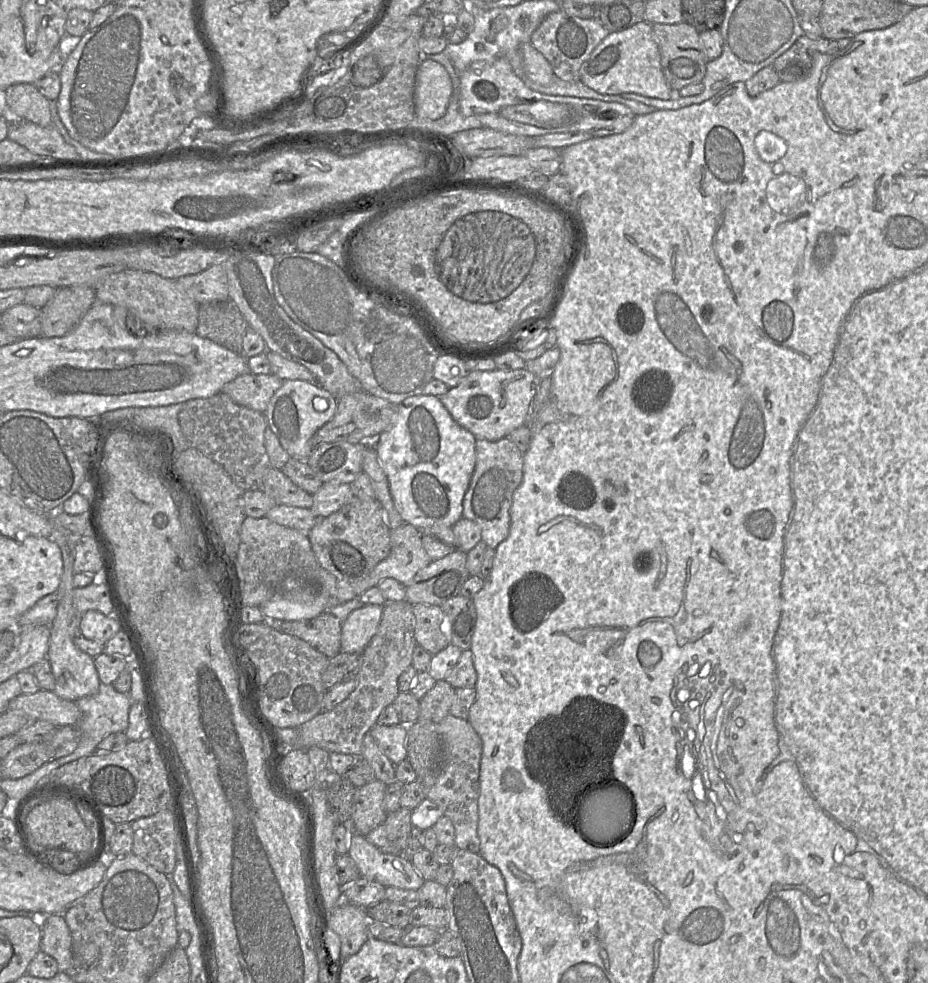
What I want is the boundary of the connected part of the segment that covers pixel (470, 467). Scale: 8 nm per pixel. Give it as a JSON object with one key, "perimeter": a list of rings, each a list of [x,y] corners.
{"perimeter":[[[414,395],[406,398],[402,403],[396,406],[395,420],[392,425],[383,433],[381,433],[375,440],[369,441],[368,444],[373,444],[379,457],[379,461],[385,471],[390,493],[392,495],[394,504],[404,522],[418,528],[419,530],[427,529],[433,526],[449,526],[453,525],[462,518],[463,499],[469,487],[475,465],[476,465],[476,438],[475,436],[459,425],[448,412],[446,407],[441,402],[440,398],[434,395]]]}

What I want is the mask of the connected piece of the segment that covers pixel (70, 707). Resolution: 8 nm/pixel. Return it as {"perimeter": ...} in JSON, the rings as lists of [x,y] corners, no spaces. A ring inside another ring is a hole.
{"perimeter":[[[39,689],[34,694],[20,694],[12,699],[8,705],[8,710],[21,710],[36,720],[44,720],[52,723],[56,727],[74,726],[78,723],[81,712],[75,701],[60,698],[53,691]]]}

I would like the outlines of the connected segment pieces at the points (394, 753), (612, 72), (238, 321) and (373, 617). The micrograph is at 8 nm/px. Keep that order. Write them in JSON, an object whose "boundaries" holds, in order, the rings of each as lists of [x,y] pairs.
{"boundaries":[[[[376,724],[370,730],[370,734],[395,766],[407,759],[406,737],[408,726],[403,724],[392,726]]],[[[646,21],[639,22],[619,32],[612,32],[604,38],[582,64],[579,78],[584,85],[601,94],[621,95],[623,93],[635,93],[662,100],[679,97],[679,92],[673,91],[666,83],[652,24]]],[[[230,299],[199,305],[199,320],[195,333],[237,354],[243,355],[242,338],[247,327],[246,319]]],[[[366,604],[351,612],[342,623],[341,652],[362,654],[377,632],[383,605]]]]}

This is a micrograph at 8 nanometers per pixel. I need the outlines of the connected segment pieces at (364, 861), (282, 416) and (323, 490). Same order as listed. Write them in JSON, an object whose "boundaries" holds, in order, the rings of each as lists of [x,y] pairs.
{"boundaries":[[[[351,831],[349,836],[348,855],[354,860],[361,877],[375,880],[385,887],[418,891],[425,882],[408,855],[384,853],[371,844],[365,836],[354,831]]],[[[283,380],[281,387],[271,397],[266,410],[263,412],[267,426],[277,436],[281,446],[290,458],[306,461],[314,446],[312,437],[315,432],[332,419],[338,407],[338,398],[315,382],[305,380]]],[[[326,483],[313,494],[312,513],[319,519],[338,511],[354,496],[348,483]]]]}

